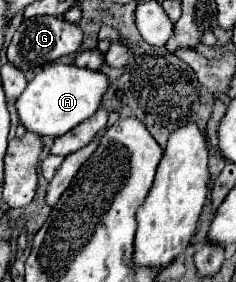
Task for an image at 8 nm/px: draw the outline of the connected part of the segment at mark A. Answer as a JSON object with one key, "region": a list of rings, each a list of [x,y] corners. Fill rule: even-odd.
{"region":[[[52,64],[36,74],[16,100],[20,122],[26,126],[26,130],[40,136],[62,136],[76,124],[88,120],[100,108],[100,100],[108,84],[108,76],[100,70],[78,68],[74,64]]]}

